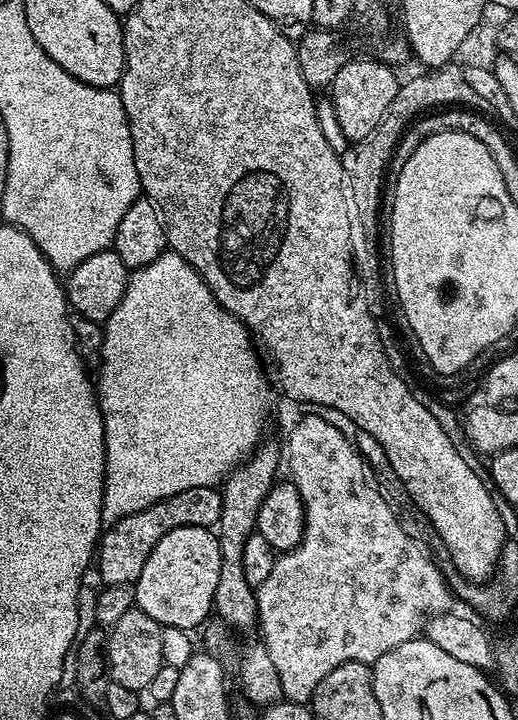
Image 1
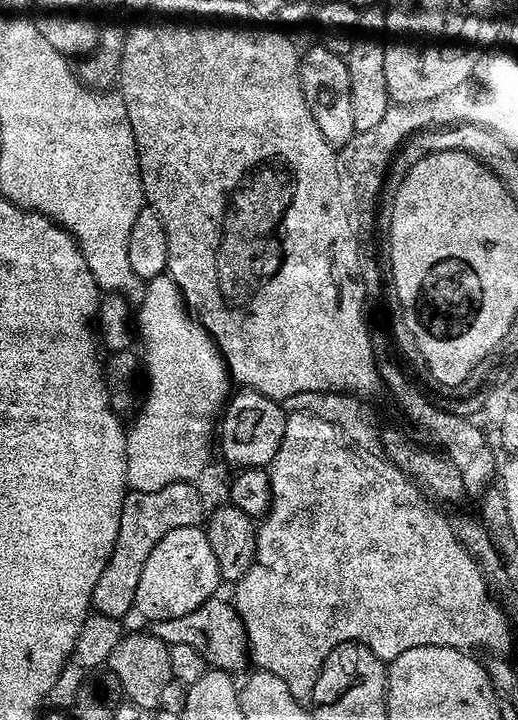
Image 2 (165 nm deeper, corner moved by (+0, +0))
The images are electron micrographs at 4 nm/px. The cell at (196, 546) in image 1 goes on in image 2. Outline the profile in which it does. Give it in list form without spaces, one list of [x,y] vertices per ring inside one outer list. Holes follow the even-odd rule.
[[[200,526],[170,530],[170,534],[150,550],[150,558],[146,558],[146,566],[142,566],[134,608],[148,622],[182,618],[182,614],[198,610],[202,602],[217,595],[216,587],[221,587],[221,584],[218,558],[214,558],[214,550],[210,550],[207,531]]]

